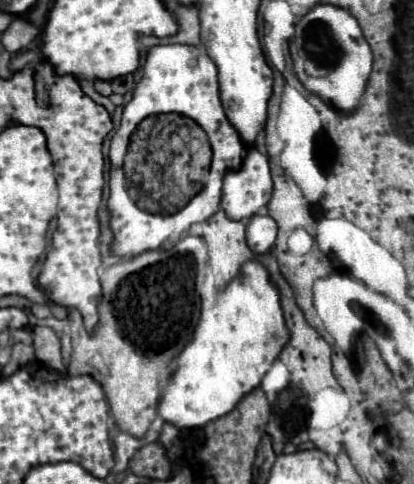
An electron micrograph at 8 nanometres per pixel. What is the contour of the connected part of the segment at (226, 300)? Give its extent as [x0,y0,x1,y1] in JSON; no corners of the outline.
[159,262,289,428]

